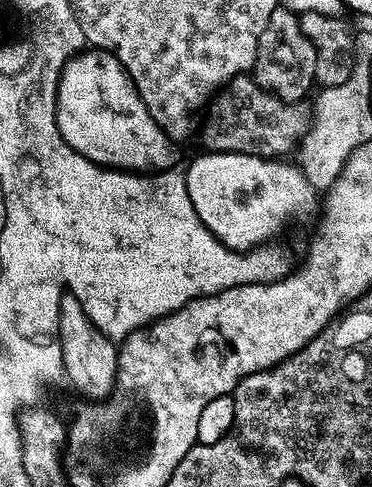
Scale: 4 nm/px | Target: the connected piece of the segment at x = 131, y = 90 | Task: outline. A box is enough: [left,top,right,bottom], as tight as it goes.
[57,48,174,172]

